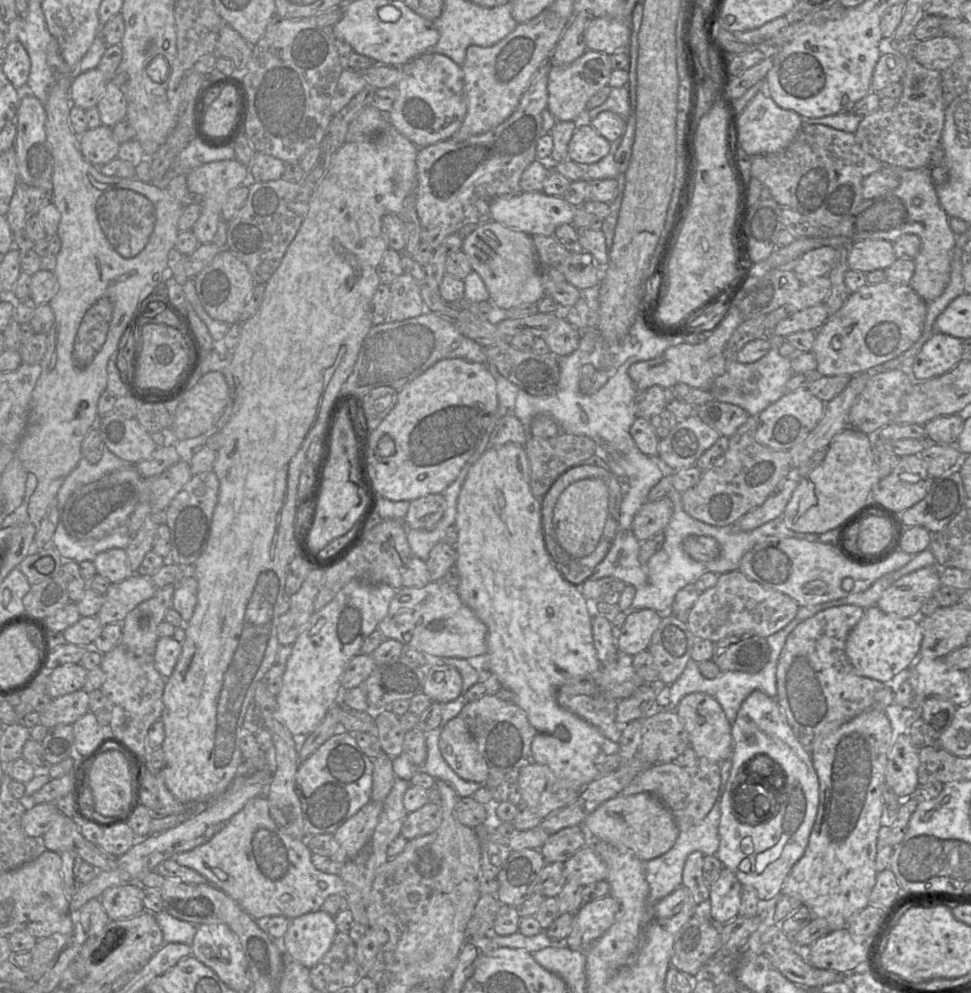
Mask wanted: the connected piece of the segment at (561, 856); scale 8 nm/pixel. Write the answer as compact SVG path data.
M582 826L567 827L550 835L540 848L540 852L546 863L565 863L589 841L590 836Z

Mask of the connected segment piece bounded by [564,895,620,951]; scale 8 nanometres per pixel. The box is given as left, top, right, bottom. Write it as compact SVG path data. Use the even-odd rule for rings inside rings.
M611 895L583 903L574 915L572 930L564 945L575 951L586 951L591 944L596 942L612 926L619 909L619 903Z

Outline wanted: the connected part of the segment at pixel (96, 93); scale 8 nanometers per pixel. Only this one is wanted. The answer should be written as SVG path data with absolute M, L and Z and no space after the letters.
M98 69L77 73L70 86L71 103L83 110L95 108L108 81Z

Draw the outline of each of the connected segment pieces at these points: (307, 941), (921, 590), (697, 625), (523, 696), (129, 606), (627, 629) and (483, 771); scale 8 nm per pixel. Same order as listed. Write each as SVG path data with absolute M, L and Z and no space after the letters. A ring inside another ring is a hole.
M323 910L303 914L290 921L281 940L283 953L311 969L330 949L337 932L334 917Z
M924 567L896 580L883 592L876 605L890 615L919 618L924 602L941 586L940 568Z
M736 570L719 575L714 587L700 593L685 616L685 621L696 639L706 639L713 643L747 632L767 638L789 624L799 608L790 596L767 589Z
M508 442L499 447L488 447L483 452L479 459L470 467L457 501L455 526L458 530L458 540L455 544L457 551L455 566L460 573L460 584L457 587L457 593L462 602L474 612L488 629L487 653L481 659L484 663L481 667L486 667L496 676L502 687L510 689L517 695L517 705L524 711L529 723L535 729L535 736L531 744L531 760L537 764L547 766L558 779L566 781L570 786L584 788L599 778L595 759L601 754L601 746L605 737L598 728L562 708L556 700L556 694L562 685L589 679L589 675L598 671L602 664L598 660L594 647L592 617L588 612L587 599L583 596L579 587L568 582L562 576L546 550L542 528L541 499L543 498L536 498L531 491L530 465L524 445Z
M133 573L121 582L110 584L97 618L103 625L122 623L131 610L152 598L156 590L150 577Z
M640 609L630 613L617 639L618 650L631 656L647 650L663 617L663 613L653 609Z
M452 718L441 731L439 750L452 770L465 781L484 784L489 768L464 720Z

